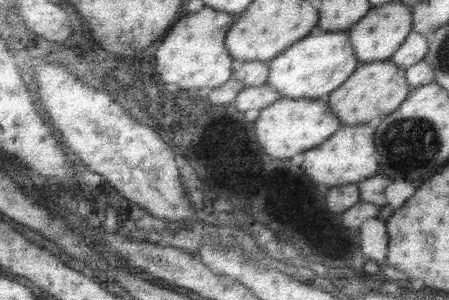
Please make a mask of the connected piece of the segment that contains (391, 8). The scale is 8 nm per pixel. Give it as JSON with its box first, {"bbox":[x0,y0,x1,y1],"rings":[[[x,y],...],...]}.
{"bbox":[346,2,413,63],"rings":[[[402,2],[386,3],[371,9],[346,32],[356,58],[361,63],[388,60],[412,32],[413,12]]]}

